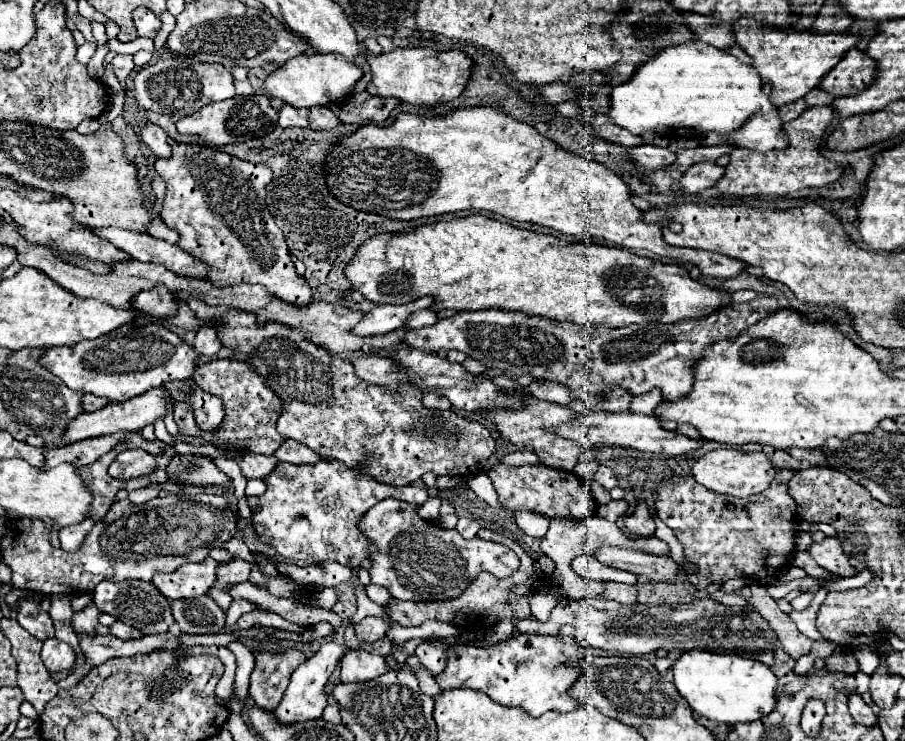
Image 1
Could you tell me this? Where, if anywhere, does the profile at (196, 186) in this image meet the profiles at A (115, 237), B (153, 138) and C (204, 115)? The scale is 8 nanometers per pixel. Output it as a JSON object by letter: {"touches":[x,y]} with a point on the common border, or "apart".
{"A":{"touches":[195,258]},"B":{"touches":[170,154]},"C":{"touches":[212,147]}}

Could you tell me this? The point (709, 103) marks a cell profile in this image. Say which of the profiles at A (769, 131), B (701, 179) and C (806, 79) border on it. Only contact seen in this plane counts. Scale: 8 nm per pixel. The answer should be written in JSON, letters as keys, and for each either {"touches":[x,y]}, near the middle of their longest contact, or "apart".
{"A":{"touches":[745,121]},"B":"apart","C":{"touches":[756,72]}}

